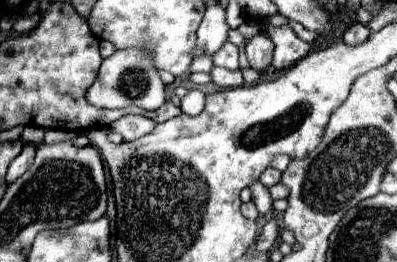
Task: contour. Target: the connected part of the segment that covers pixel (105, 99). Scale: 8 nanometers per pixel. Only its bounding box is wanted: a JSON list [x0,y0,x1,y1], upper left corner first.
[87,49,165,111]

